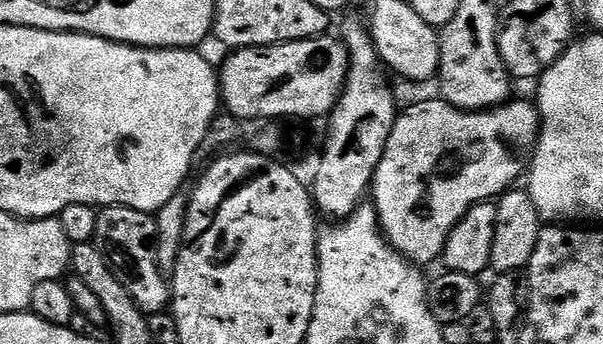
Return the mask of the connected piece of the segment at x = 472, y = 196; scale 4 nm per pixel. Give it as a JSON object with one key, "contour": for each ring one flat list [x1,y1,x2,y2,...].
{"contour":[[436,100,436,102,415,102,407,111,400,113,393,124,393,132,389,132,389,144,385,144,385,156,381,156,381,164,377,164,375,179,371,181,369,191,373,199,375,214,379,218,379,228,387,243,394,247,399,254,410,259,416,264,431,262,442,255,449,232,459,223,461,216,479,202,498,199,499,195,512,189,515,182,524,177,528,169,532,154,535,153,536,145,539,141,539,111,534,105,527,102,515,102,508,100,502,106,493,106,489,110,458,110,456,106,450,106,448,102]]}

